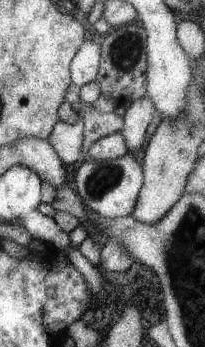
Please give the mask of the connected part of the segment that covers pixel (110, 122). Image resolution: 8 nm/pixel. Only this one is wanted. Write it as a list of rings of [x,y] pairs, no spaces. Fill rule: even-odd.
[[[88,103],[78,104],[76,110],[82,112],[83,137],[81,142],[80,156],[85,158],[87,150],[93,142],[104,135],[119,132],[123,125],[121,111],[112,113],[101,113],[91,107]]]

